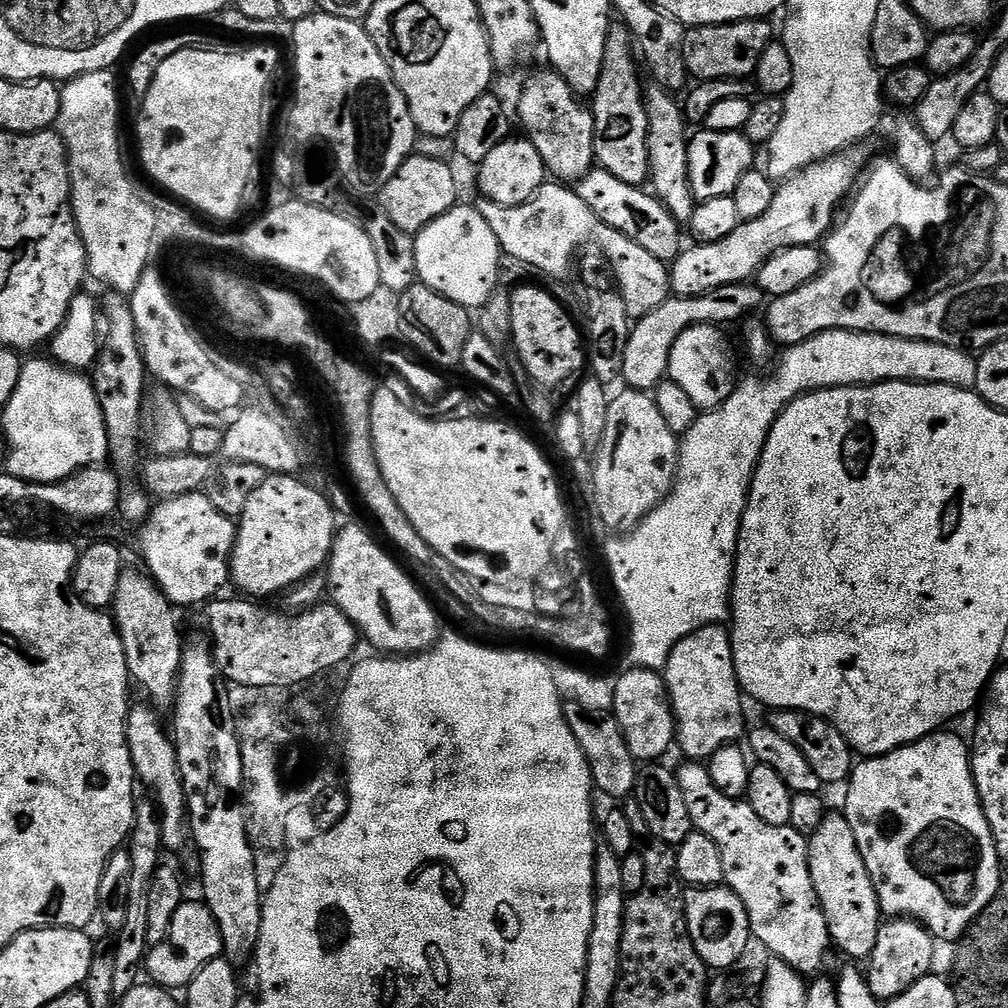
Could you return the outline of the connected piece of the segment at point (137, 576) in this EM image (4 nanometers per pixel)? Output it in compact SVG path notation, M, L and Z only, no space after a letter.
M125 570L121 573L110 612L115 619L116 629L120 631L122 650L126 650L129 677L135 683L136 680L140 683L153 709L168 710L176 703L176 679L180 673L182 651L180 628L172 613L175 612L174 606L165 598L164 591L151 576L140 572Z

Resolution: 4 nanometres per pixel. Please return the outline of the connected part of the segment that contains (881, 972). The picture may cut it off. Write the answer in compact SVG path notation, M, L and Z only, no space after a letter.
M885 919L878 930L878 942L866 961L866 979L873 996L887 1002L910 990L914 982L933 971L932 959L936 956L936 947L938 944L932 933L919 920Z

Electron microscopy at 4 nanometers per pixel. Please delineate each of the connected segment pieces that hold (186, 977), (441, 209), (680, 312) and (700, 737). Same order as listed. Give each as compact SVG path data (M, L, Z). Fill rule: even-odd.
M188 898L178 906L178 910L174 910L166 938L149 947L142 968L145 973L148 971L147 979L157 988L184 990L198 970L206 966L206 962L221 959L222 951L222 934L218 934L218 922L214 922L214 914L210 914L207 904L195 904L192 898Z
M411 155L404 161L404 165L386 182L386 186L378 194L381 200L382 210L402 230L410 233L418 233L434 218L446 214L450 209L457 207L456 200L456 176L452 173L451 163L443 164L434 158L422 158Z
M755 283L731 284L718 286L718 290L710 290L701 296L669 295L658 310L650 310L650 314L639 317L631 325L626 342L626 358L624 364L623 383L632 390L652 390L668 374L668 359L674 342L678 342L678 334L690 330L699 324L725 326L731 320L743 321L749 317L766 297Z
M711 624L682 638L672 648L662 675L676 716L675 743L689 761L706 762L719 748L735 745L745 735L745 697L736 676L732 638L724 624Z

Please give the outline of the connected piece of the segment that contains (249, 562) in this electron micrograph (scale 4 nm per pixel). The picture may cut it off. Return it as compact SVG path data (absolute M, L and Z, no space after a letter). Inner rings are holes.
M292 474L269 475L268 480L262 482L262 486L254 490L254 494L250 494L250 502L246 502L238 518L230 565L231 583L236 583L244 591L241 593L245 597L260 598L256 596L272 596L275 592L287 593L289 589L319 573L327 565L328 556L332 553L332 540L338 531L336 516L328 505L328 499L327 495L310 489Z

